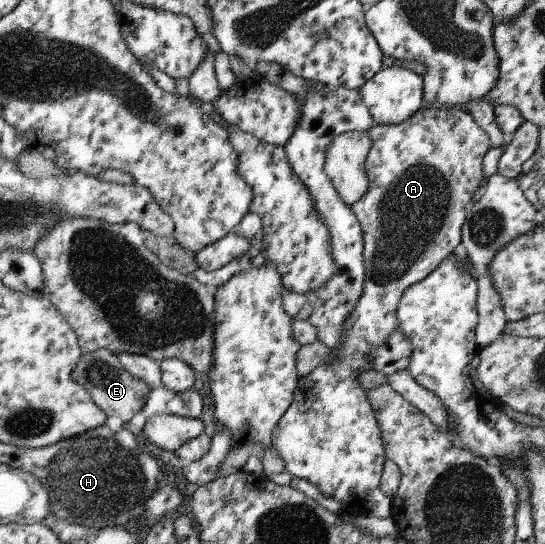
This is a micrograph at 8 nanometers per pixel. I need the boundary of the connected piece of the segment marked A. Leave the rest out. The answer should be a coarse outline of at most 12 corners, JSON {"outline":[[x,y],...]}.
{"outline":[[424,106],[373,125],[351,207],[367,275],[332,365],[274,429],[285,472],[388,518],[358,382],[404,293],[461,248],[490,135]]}

